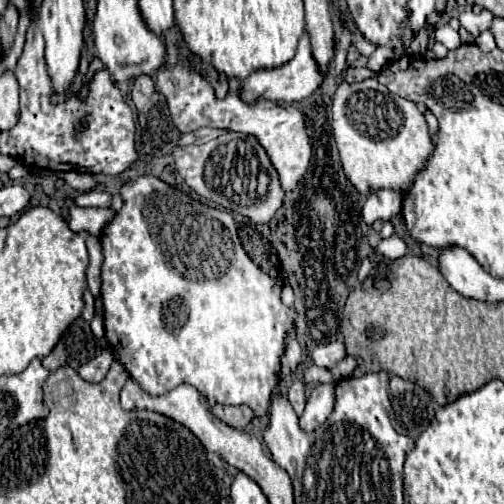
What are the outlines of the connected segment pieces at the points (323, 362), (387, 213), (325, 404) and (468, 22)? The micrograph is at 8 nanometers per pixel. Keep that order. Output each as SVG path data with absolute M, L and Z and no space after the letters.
M331 342L331 344L323 344L317 346L311 352L311 360L317 366L325 366L325 368L333 368L337 362L341 362L345 358L345 344L343 342Z
M379 190L377 194L367 196L367 202L361 210L361 218L367 224L375 220L391 220L391 216L401 212L401 194L393 190Z
M317 384L307 398L305 412L299 416L301 430L313 432L319 424L323 424L333 410L333 402L335 402L333 384Z
M467 10L467 14L459 14L459 22L461 26L465 26L473 36L479 36L481 32L491 28L493 22L493 14L489 10L481 10L481 14L473 14L471 10Z

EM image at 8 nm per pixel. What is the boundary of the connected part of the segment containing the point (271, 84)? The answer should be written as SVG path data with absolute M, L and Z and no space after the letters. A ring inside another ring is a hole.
M307 34L301 36L299 40L299 48L297 48L297 54L283 66L279 68L259 68L259 70L253 70L239 86L239 96L243 102L247 104L253 104L257 102L257 98L265 98L265 100L283 100L283 102L297 102L301 98L307 98L309 94L313 94L321 82L325 80L325 74L319 72L315 60L311 58L311 44L309 44L309 38Z

